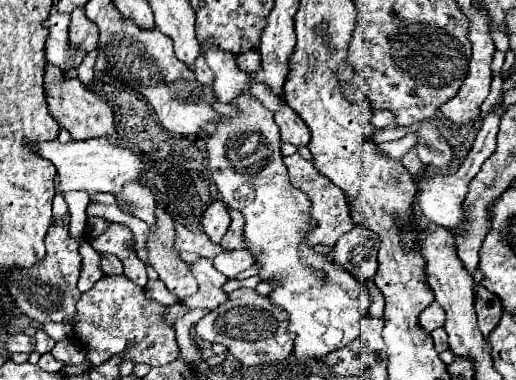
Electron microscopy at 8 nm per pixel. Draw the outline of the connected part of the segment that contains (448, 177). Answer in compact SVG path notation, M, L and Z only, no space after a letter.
M488 112L484 116L484 122L482 122L482 128L472 144L472 150L470 154L466 156L466 160L460 164L460 168L454 172L454 174L428 174L426 166L422 164L422 160L418 160L418 154L416 150L412 148L410 152L406 152L400 162L402 166L410 172L410 176L414 176L416 184L418 184L418 190L416 190L416 198L414 198L414 204L416 208L420 210L420 214L424 218L428 218L430 222L438 224L438 226L444 226L448 230L454 230L458 226L462 226L462 220L464 220L464 212L462 212L462 202L464 202L464 196L468 194L468 184L472 180L472 176L480 170L480 166L484 164L484 160L488 156L492 156L492 152L496 150L496 134L498 134L498 122L500 122L500 114L498 112Z

